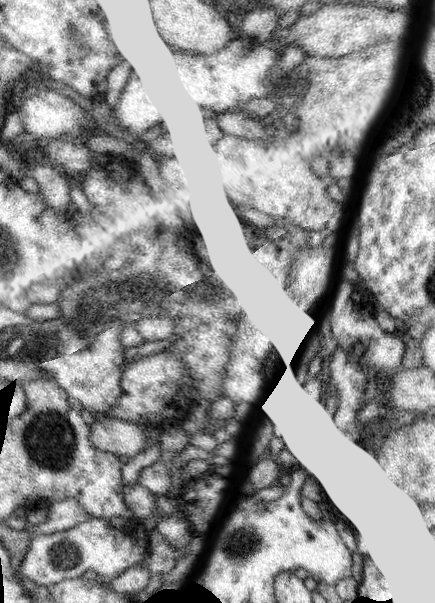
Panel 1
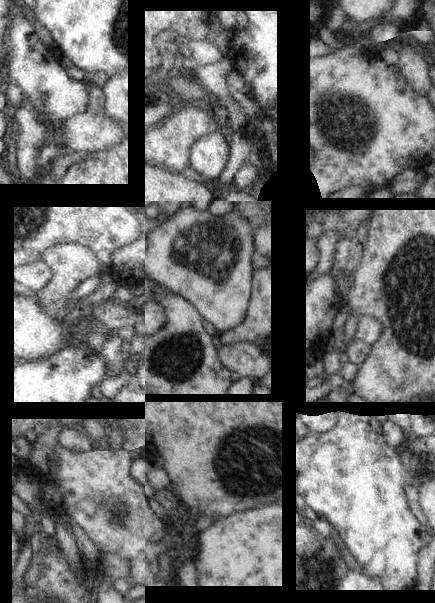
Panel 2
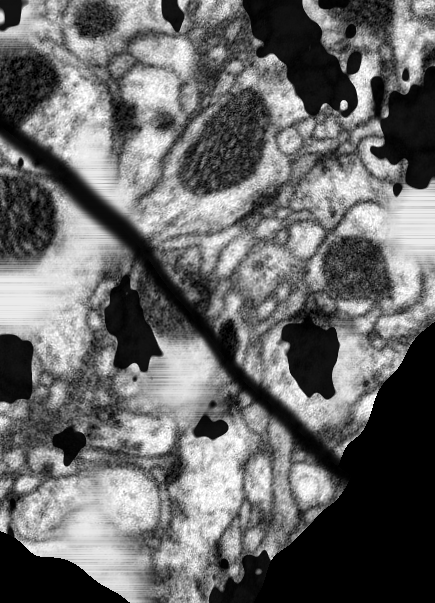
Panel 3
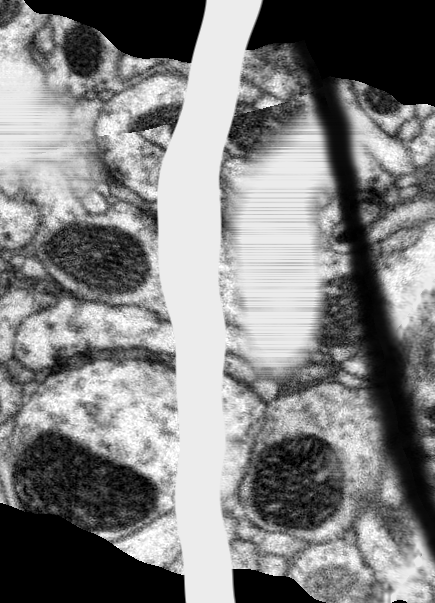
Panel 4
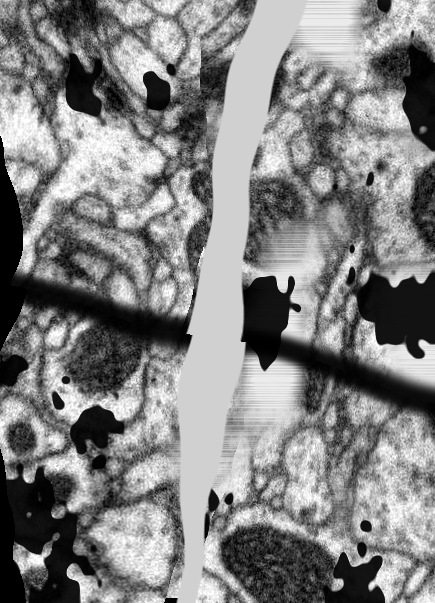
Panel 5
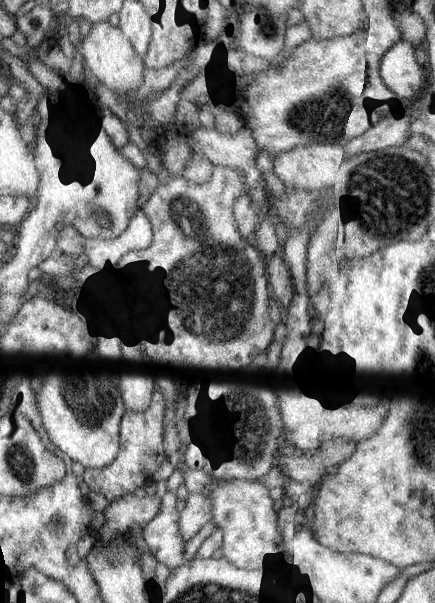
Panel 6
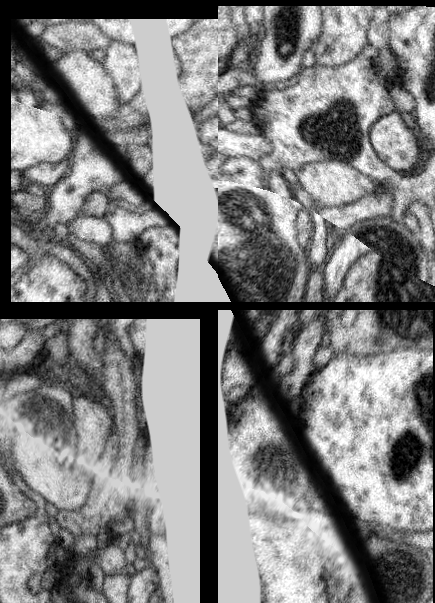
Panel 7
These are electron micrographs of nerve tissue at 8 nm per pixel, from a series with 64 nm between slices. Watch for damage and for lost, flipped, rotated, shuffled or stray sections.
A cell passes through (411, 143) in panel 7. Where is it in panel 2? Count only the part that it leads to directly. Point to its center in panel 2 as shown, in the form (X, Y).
(210, 155)

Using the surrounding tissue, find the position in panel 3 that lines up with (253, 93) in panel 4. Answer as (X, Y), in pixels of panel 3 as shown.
(388, 305)

